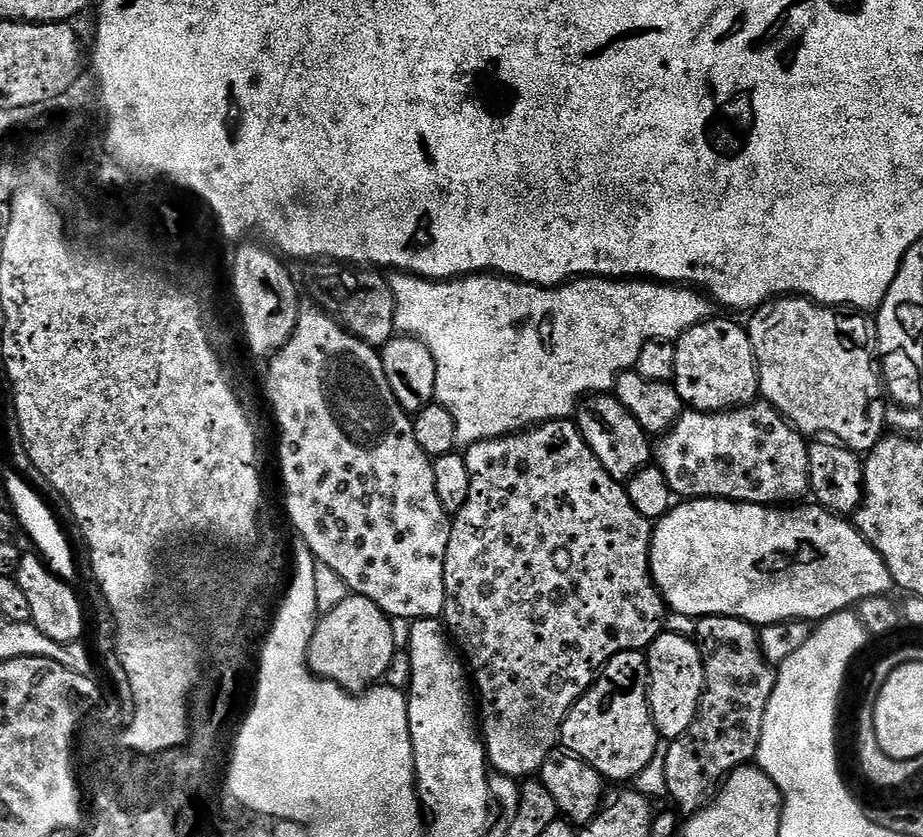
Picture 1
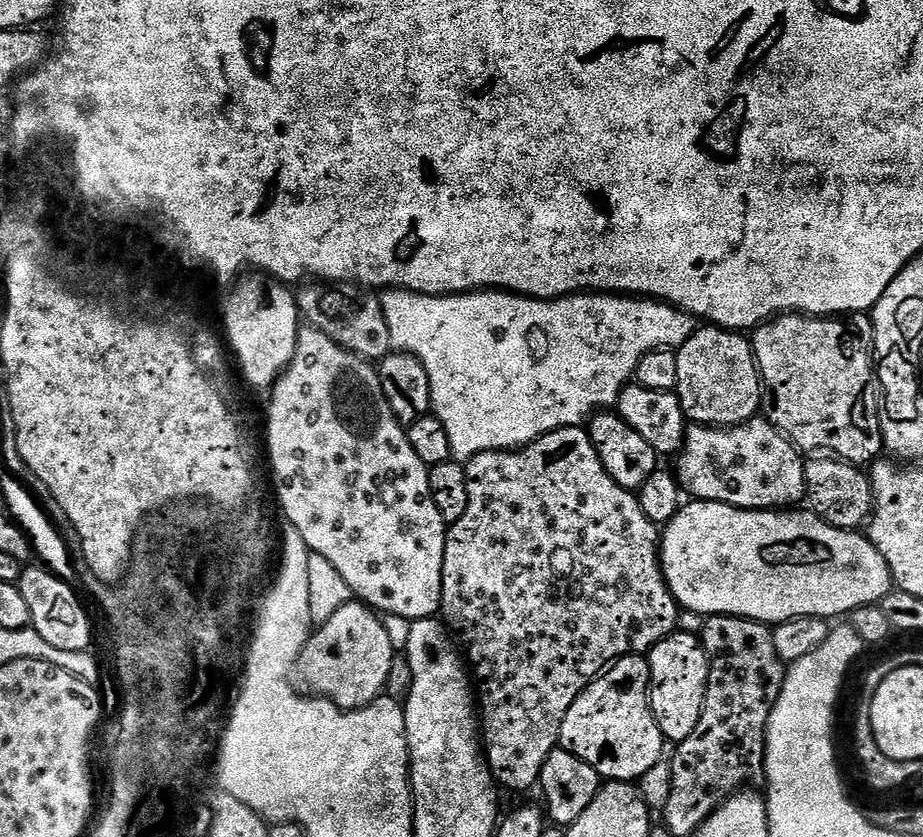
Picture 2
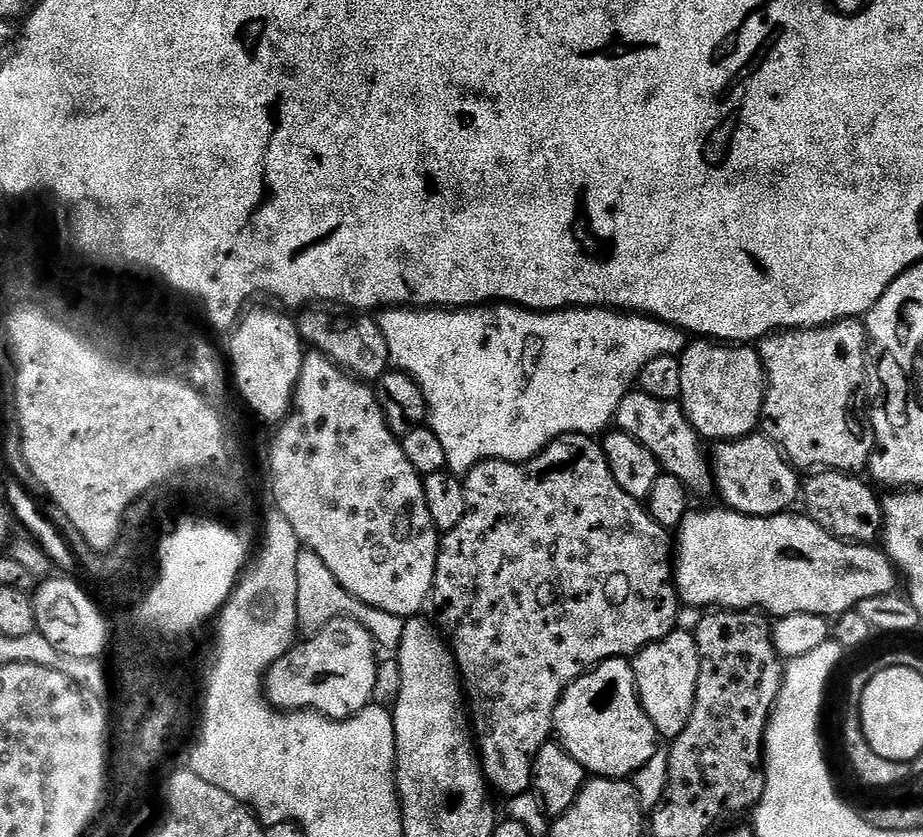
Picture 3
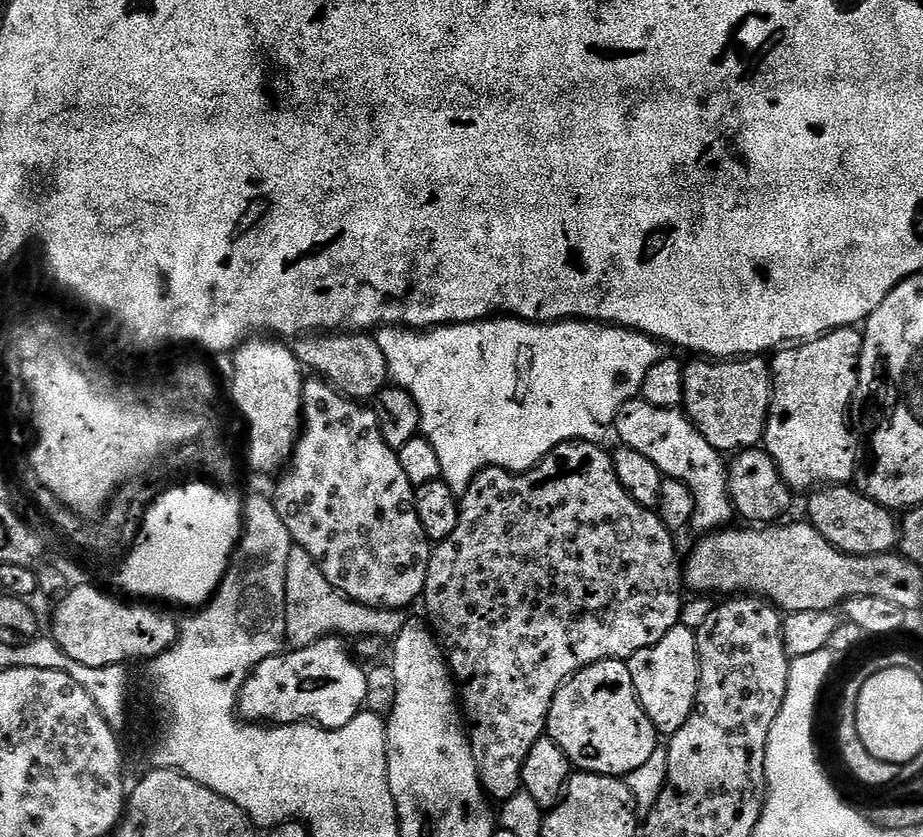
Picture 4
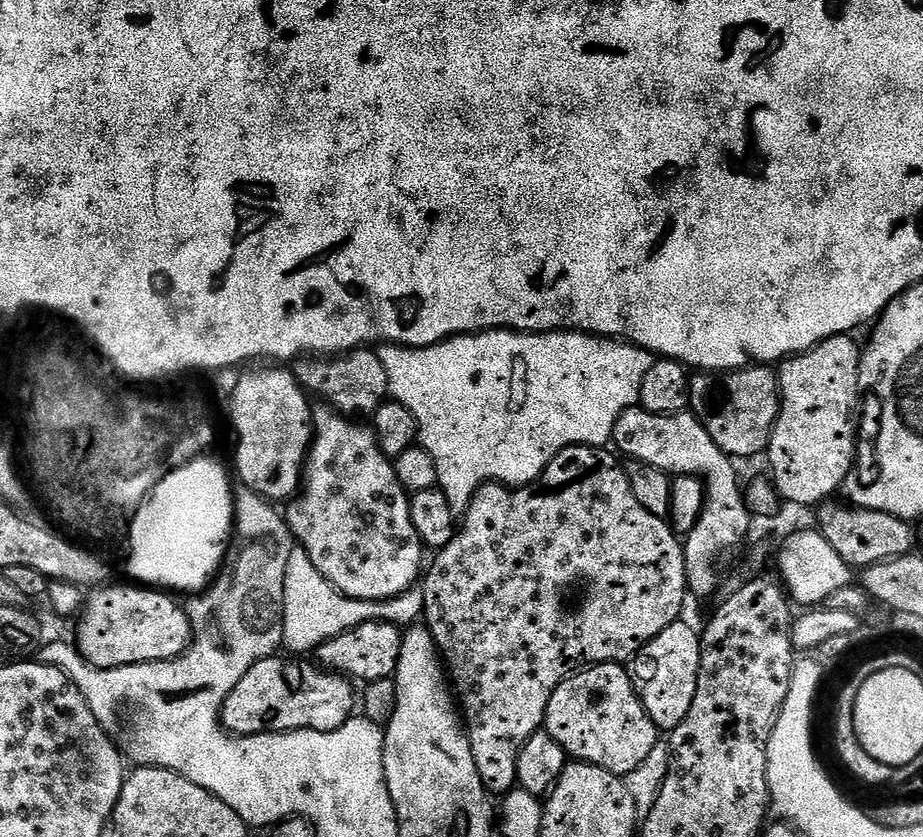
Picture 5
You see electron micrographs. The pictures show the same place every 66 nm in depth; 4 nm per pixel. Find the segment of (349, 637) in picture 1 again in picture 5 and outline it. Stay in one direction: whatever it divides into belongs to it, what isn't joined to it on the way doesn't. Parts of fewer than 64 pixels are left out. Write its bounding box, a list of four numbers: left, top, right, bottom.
[220,654,358,736]

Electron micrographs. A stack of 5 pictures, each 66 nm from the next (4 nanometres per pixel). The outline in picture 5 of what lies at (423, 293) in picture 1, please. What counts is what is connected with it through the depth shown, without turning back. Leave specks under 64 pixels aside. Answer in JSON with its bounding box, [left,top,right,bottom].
[375,328,653,514]

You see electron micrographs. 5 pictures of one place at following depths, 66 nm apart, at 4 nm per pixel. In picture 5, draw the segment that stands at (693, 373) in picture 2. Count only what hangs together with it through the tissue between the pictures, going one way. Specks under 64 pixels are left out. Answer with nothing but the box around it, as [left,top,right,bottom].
[688,366,780,456]

